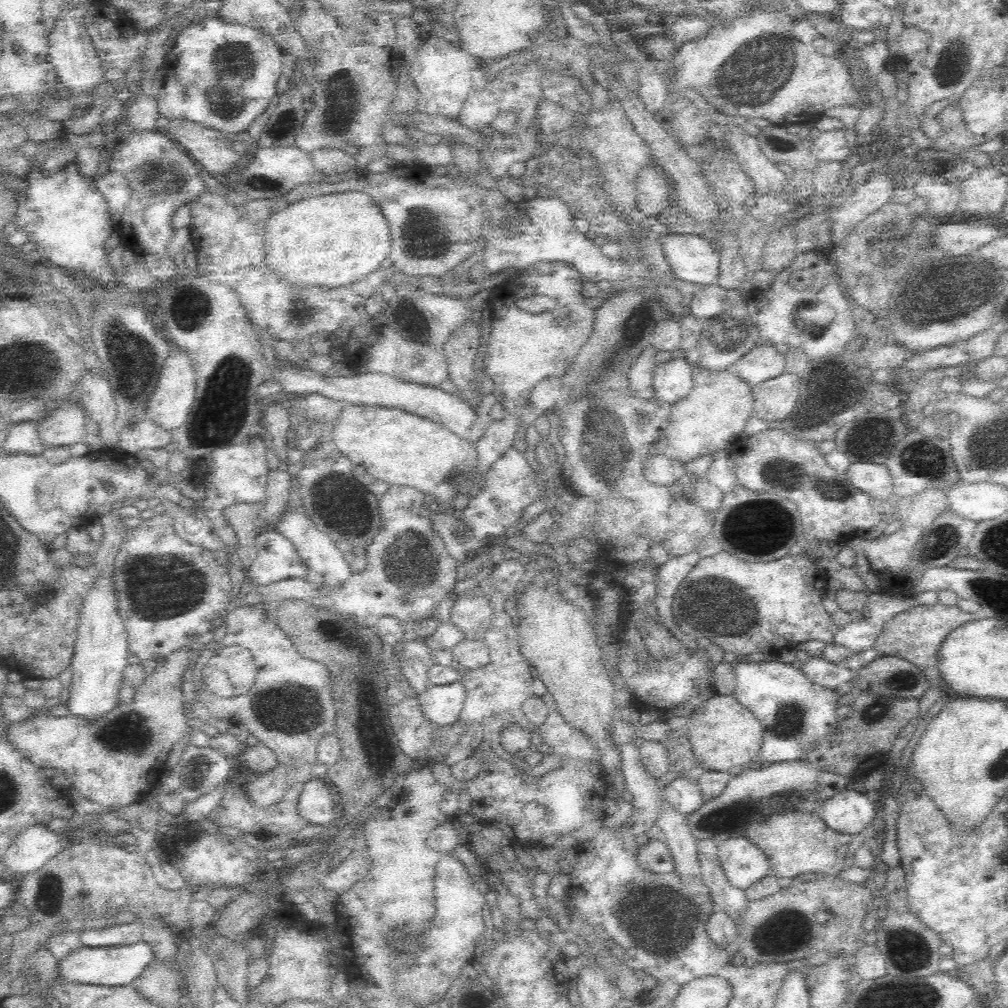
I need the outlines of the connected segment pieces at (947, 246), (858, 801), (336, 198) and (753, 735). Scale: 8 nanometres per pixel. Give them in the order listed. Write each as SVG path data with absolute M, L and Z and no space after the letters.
M975 222L974 224L940 224L934 228L934 244L936 248L950 252L954 256L970 255L972 250L982 248L990 240L1001 235L1001 225L984 224Z
M864 788L858 790L844 790L844 794L840 792L821 804L820 813L826 826L847 835L871 830L877 804L870 800Z
M366 192L314 196L290 204L266 222L264 260L280 278L294 284L338 288L374 272L389 254L390 228L380 208Z
M734 693L728 696L718 694L711 696L686 717L683 731L689 738L700 766L705 771L720 772L728 772L740 764L756 764L756 760L752 758L758 754L764 736L762 724L744 708L743 704L740 704Z

